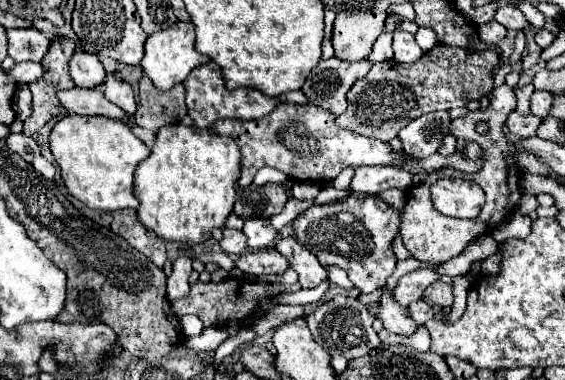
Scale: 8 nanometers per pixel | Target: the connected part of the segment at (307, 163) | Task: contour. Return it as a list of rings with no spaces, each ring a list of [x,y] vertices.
[[[280,103],[270,115],[262,119],[254,119],[254,121],[222,119],[216,121],[210,127],[210,131],[216,131],[220,135],[230,135],[240,145],[242,151],[242,175],[238,181],[240,187],[248,187],[256,171],[262,167],[274,167],[296,181],[330,183],[346,167],[358,169],[362,165],[392,165],[402,169],[406,161],[414,161],[414,157],[410,157],[406,151],[394,151],[384,141],[368,139],[364,135],[338,127],[336,117],[330,111],[312,103],[308,105]]]

